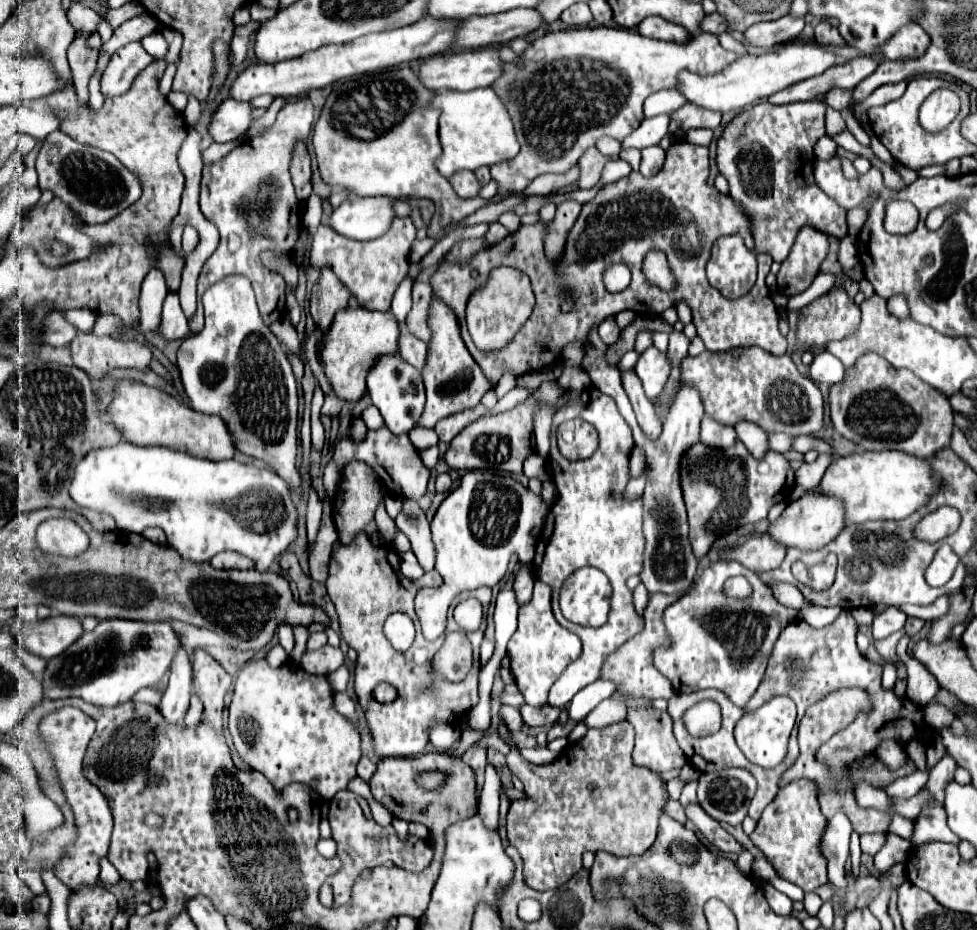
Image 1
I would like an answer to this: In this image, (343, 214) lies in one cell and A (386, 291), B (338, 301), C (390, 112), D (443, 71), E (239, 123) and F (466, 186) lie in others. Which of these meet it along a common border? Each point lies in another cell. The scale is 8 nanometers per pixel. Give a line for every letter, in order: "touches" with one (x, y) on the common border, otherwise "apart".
A: touches (358, 239)
B: apart
C: touches (375, 195)
D: apart
E: apart
F: apart

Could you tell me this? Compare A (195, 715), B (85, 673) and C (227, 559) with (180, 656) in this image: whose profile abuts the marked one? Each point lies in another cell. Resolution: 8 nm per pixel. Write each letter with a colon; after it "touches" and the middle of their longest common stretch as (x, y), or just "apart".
A: touches (187, 708)
B: touches (170, 660)
C: apart

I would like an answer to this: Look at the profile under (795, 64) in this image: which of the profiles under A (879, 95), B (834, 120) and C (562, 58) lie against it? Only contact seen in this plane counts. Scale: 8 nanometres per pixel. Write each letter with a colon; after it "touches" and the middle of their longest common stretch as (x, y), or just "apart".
A: apart
B: apart
C: touches (703, 75)

